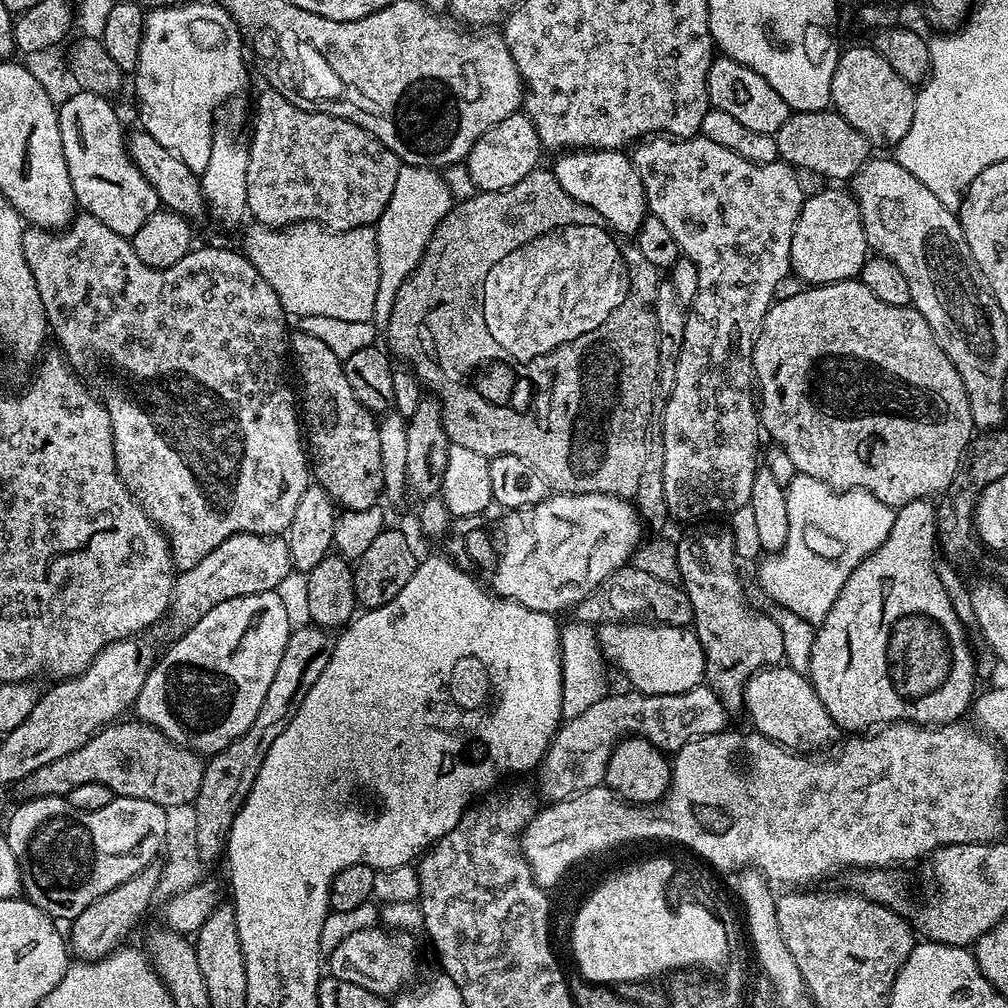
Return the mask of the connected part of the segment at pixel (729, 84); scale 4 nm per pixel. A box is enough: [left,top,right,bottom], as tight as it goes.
[706,54,790,134]

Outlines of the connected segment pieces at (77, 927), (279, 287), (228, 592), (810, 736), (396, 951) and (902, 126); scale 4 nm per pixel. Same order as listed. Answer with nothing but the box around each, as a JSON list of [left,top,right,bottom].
[[70,866,160,962],[243,220,378,324],[166,532,293,638],[743,666,842,754],[327,926,416,997],[831,47,917,146]]

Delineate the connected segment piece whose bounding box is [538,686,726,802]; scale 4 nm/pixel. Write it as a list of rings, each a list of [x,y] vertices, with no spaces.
[[[707,686],[665,696],[648,696],[644,692],[627,691],[620,692],[617,696],[601,696],[598,702],[586,706],[586,710],[578,714],[578,718],[564,720],[556,729],[552,743],[548,745],[548,750],[538,765],[538,792],[543,799],[545,796],[545,801],[568,800],[580,792],[601,787],[608,769],[608,759],[622,738],[646,740],[665,754],[675,754],[689,740],[725,731],[724,707]]]

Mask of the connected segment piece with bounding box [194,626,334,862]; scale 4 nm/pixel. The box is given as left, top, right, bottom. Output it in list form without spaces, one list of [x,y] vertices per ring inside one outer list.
[[[293,627],[289,634],[286,650],[282,650],[282,662],[278,662],[278,670],[274,674],[274,682],[270,682],[270,690],[266,690],[266,698],[262,698],[262,706],[254,722],[250,722],[250,730],[246,730],[246,734],[230,742],[230,746],[223,748],[205,763],[202,786],[194,801],[197,810],[197,854],[201,861],[216,860],[219,856],[221,859],[236,811],[250,794],[254,778],[258,776],[270,746],[274,746],[274,738],[286,730],[310,686],[314,686],[314,682],[318,682],[318,674],[326,670],[326,662],[332,653],[333,637],[323,628],[307,627]]]

